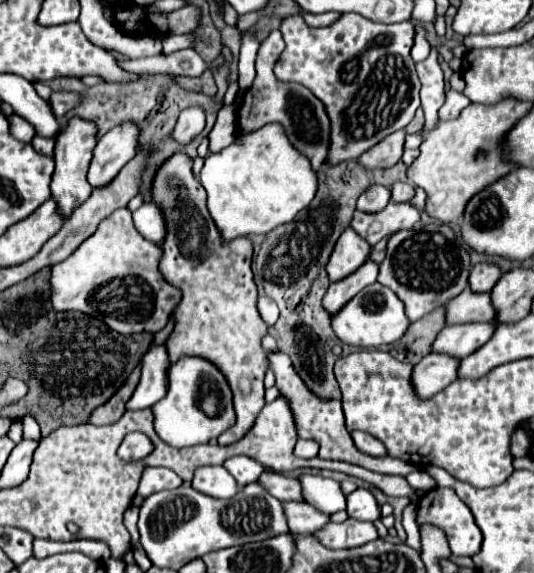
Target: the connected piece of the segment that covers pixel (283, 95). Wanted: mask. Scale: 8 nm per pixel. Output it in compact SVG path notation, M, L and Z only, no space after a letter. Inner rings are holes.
M272 31L262 41L262 51L258 53L258 63L256 63L254 85L248 89L248 93L244 95L242 107L238 109L238 133L256 131L272 121L282 123L294 147L298 147L298 151L302 151L310 159L314 171L318 171L320 165L326 161L326 151L330 145L330 121L320 99L314 97L308 87L300 83L282 83L274 75L274 65L280 59L284 47L286 43L280 31Z

